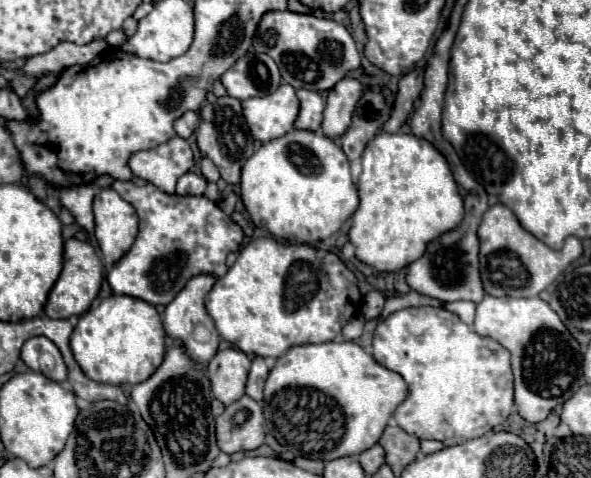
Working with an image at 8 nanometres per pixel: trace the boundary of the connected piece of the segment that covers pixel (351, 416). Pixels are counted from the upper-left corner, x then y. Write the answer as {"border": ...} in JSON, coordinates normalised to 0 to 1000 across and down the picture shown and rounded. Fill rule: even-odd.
{"border":[[[543,715],[496,724],[469,749],[465,770],[455,778],[455,791],[448,799],[445,854],[452,904],[465,912],[465,921],[479,937],[492,941],[499,954],[547,967],[580,954],[604,954],[624,933],[638,929],[662,866],[685,837],[685,828],[685,795],[672,778],[645,766],[601,715]]]}

